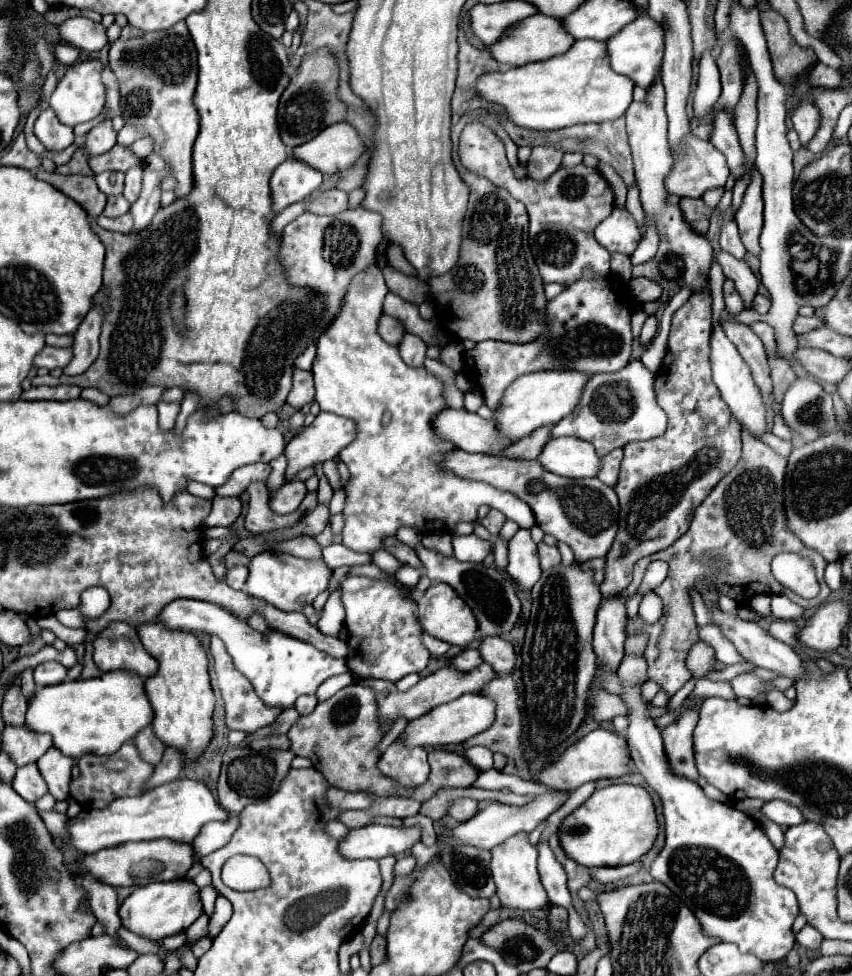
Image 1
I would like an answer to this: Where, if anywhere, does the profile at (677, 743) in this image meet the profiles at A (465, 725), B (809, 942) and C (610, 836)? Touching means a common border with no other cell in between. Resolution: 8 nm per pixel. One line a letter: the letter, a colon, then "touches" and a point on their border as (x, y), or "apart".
A: apart
B: apart
C: apart

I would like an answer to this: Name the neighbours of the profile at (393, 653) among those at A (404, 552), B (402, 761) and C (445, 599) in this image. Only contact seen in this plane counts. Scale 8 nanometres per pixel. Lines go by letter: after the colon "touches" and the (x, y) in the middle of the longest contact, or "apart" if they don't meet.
A: apart
B: apart
C: touches (416, 614)

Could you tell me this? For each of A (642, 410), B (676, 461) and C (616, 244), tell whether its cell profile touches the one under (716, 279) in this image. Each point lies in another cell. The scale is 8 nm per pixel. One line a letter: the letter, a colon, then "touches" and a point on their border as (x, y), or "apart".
A: apart
B: touches (711, 309)
C: apart

